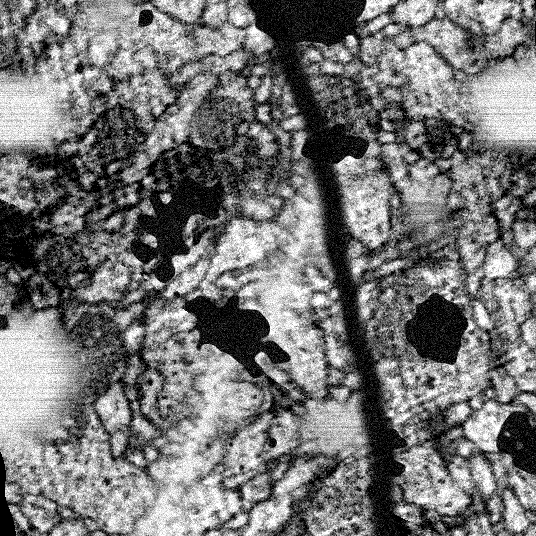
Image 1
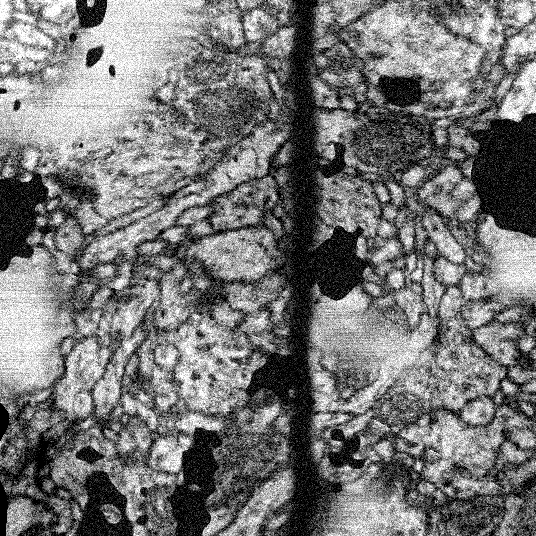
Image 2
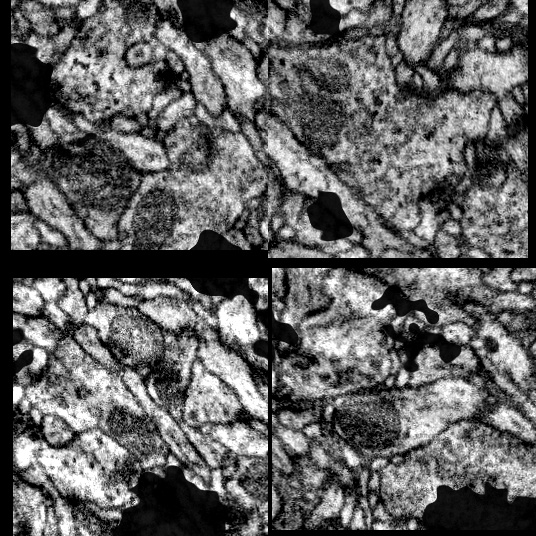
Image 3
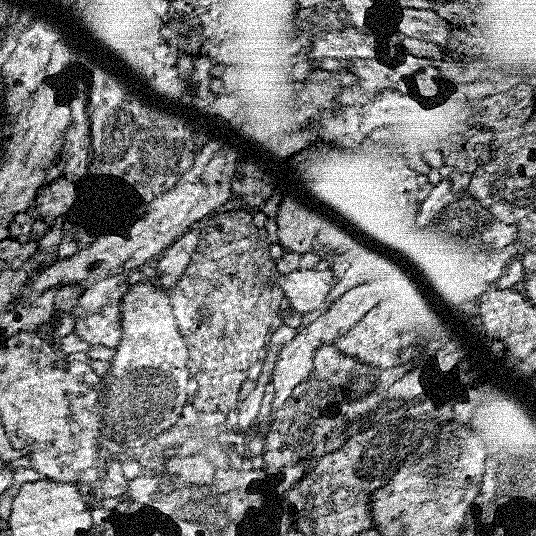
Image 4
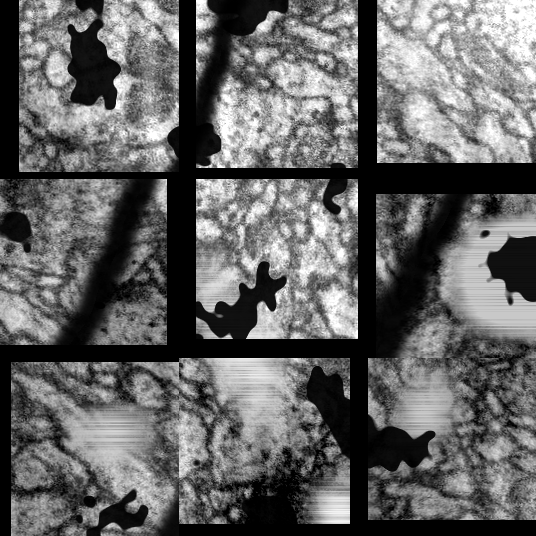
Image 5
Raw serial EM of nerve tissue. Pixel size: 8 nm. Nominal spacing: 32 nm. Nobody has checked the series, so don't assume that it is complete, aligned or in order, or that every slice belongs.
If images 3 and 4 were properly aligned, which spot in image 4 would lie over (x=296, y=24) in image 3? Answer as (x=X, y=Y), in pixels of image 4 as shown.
(x=70, y=167)

